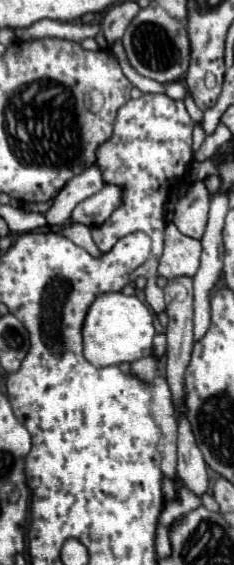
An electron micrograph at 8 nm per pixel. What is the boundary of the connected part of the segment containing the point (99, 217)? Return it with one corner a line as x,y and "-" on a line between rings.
107,184
103,190
89,196
73,210
73,222
85,224
89,228
99,226
111,216
111,212
121,204
121,200
123,200
123,188

